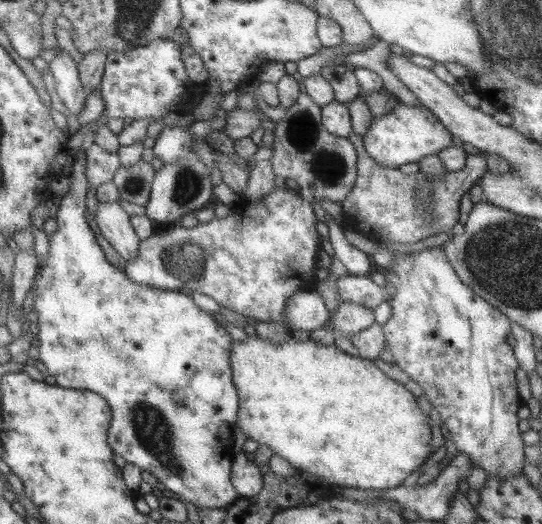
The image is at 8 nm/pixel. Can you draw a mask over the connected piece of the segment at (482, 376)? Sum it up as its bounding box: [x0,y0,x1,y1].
[382,246,524,479]

